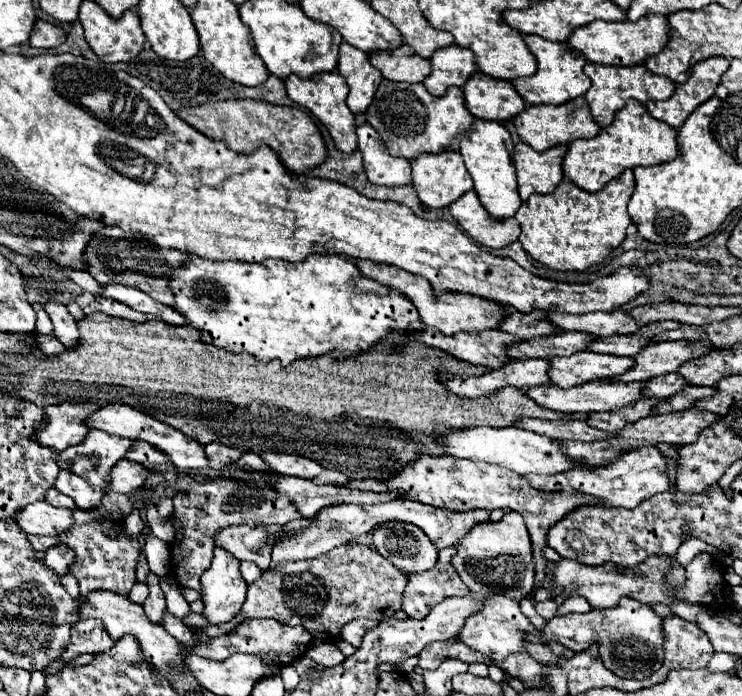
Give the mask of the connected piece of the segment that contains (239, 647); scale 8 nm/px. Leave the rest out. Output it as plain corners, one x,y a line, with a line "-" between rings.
248,619
236,625
232,631
228,631
222,637
212,637
206,643
198,643
196,651
192,653
200,657
210,657
216,661
222,661
234,653
250,653
264,659
264,663
292,663
296,657
300,657
306,651
306,645
310,645
310,641
312,641
312,635
300,625
290,627
274,619

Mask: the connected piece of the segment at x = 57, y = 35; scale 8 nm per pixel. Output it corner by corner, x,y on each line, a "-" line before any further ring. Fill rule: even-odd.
36,21
28,39
32,47
44,47
44,49
58,47
64,41
66,41
66,33
48,21

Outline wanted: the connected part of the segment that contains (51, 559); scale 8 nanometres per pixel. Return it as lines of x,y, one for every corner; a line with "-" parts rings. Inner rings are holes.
58,543
54,547
48,547
44,551
44,563
56,571
58,575
66,575
68,573
68,565
74,561
74,551
70,551
64,543

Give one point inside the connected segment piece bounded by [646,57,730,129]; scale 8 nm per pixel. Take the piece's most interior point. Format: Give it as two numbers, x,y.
700,86

